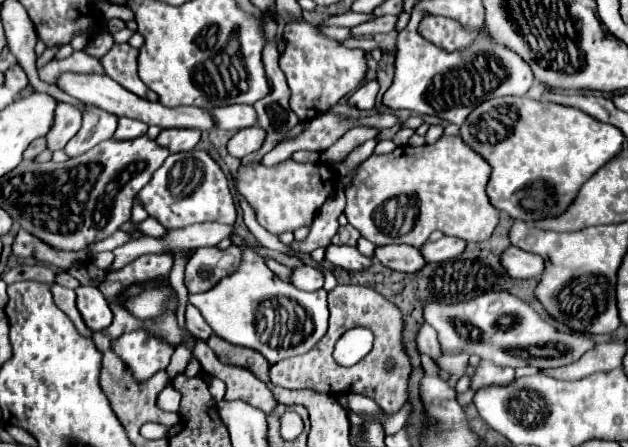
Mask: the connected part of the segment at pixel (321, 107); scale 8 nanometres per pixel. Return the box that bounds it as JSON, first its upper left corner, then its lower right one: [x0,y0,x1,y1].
[280,20,366,122]

